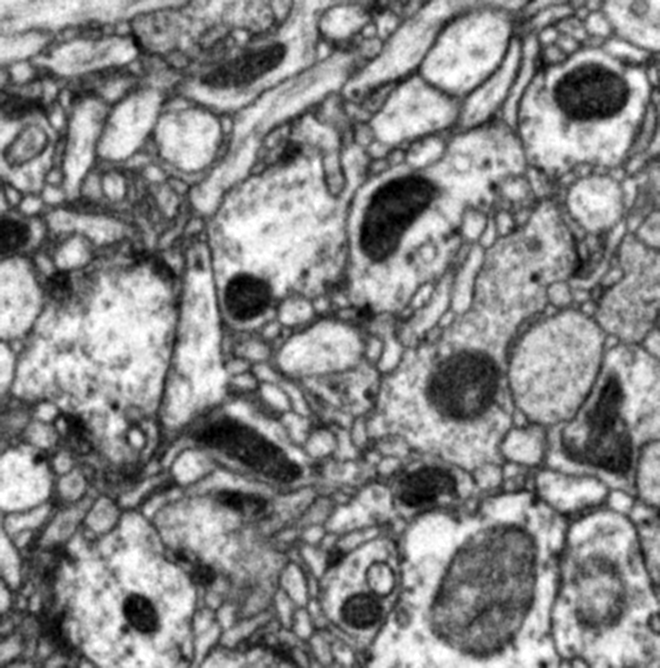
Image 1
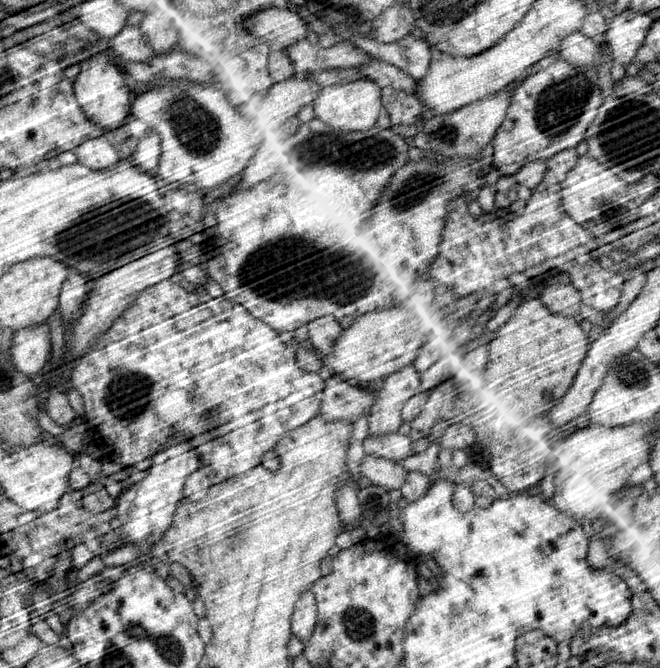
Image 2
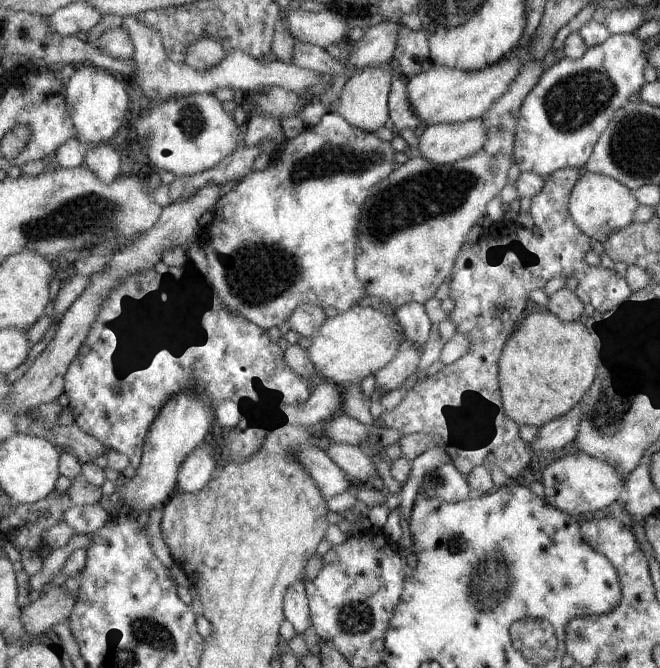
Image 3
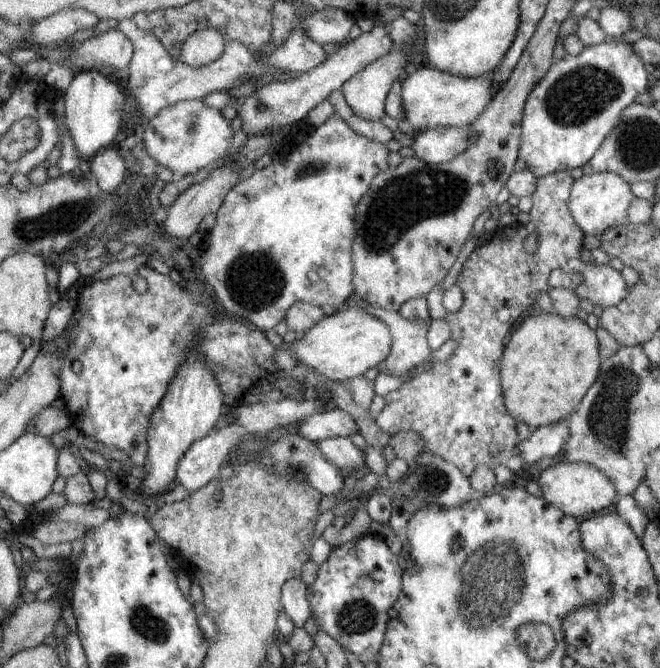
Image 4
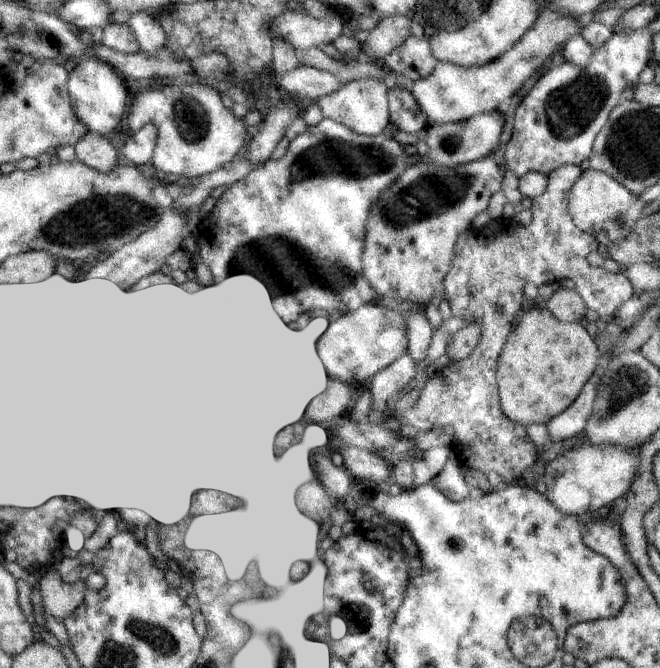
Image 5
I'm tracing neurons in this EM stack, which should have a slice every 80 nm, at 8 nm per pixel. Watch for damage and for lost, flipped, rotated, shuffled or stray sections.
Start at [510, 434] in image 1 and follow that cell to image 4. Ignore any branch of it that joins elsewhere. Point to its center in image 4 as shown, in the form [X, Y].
[545, 443]

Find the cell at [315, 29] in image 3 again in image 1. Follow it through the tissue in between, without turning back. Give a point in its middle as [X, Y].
[339, 24]

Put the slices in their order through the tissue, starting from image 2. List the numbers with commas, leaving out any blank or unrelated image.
2, 5, 3, 4, 1

